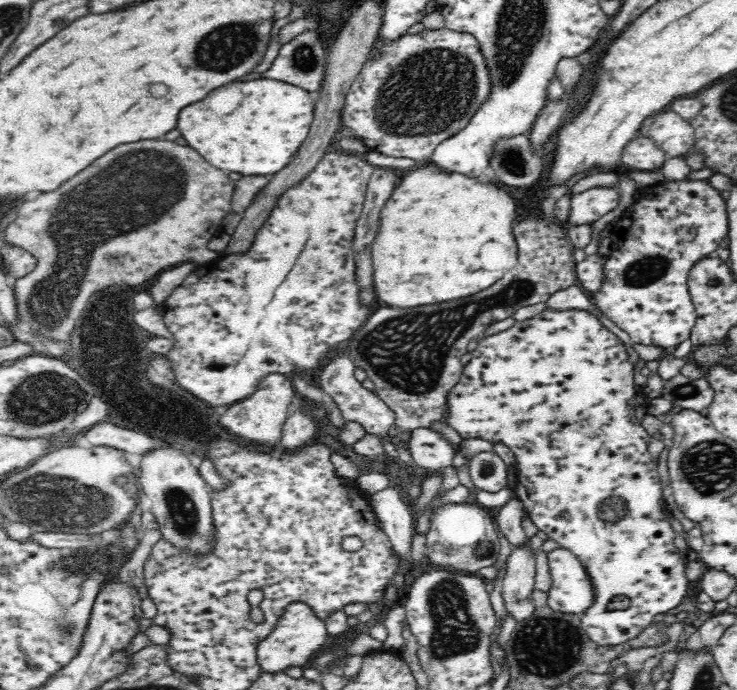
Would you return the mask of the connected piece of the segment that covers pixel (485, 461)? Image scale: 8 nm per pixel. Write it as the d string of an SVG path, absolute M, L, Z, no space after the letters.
M479 452L471 458L467 468L472 482L479 490L494 494L507 486L508 470L496 453Z

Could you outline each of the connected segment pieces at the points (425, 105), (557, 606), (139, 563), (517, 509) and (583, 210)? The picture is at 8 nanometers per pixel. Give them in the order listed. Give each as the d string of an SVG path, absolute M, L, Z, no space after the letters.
M446 27L424 29L415 35L384 39L375 46L346 94L341 124L352 128L370 151L426 163L441 142L456 136L470 124L490 94L492 75L480 49L480 41L474 35L454 32Z
M557 548L547 554L551 587L547 605L554 612L586 614L596 602L596 589L582 561L567 548Z
M159 529L144 530L141 540L131 553L129 561L117 571L117 577L120 578L120 581L132 584L140 589L137 602L150 597L149 588L145 584L144 568L154 545L162 539L161 537Z
M517 498L502 506L496 514L496 528L500 536L504 536L510 544L519 545L527 539L522 529L522 517L525 514L524 505Z
M619 186L596 187L584 190L571 198L572 210L565 225L593 224L611 213L622 196Z

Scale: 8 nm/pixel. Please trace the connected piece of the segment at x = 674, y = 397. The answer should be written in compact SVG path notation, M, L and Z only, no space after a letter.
M681 374L664 381L663 398L671 405L700 412L708 408L714 400L714 389L702 378L692 380Z

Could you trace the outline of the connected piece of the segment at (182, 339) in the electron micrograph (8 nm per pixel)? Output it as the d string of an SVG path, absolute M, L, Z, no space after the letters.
M327 152L322 155L320 162L302 178L300 182L294 183L286 192L282 192L266 218L263 226L258 229L254 243L251 245L247 254L238 256L219 256L217 260L210 263L202 263L185 278L184 282L174 292L168 296L164 302L163 313L166 327L176 337L175 346L166 357L170 359L176 380L181 386L183 393L189 392L192 396L204 402L208 408L226 408L252 396L258 388L258 384L268 376L268 374L290 375L294 370L300 372L313 370L320 366L336 350L343 348L349 338L359 330L369 316L373 313L373 306L362 306L358 300L358 287L355 281L355 263L354 263L354 236L358 220L362 217L365 206L365 197L367 194L368 183L374 172L375 167L366 162L359 154L350 154L343 152Z

